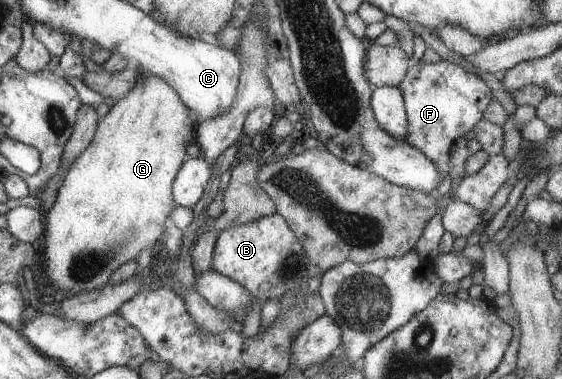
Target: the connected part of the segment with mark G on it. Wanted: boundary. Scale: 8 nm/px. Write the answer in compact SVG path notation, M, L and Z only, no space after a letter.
M139 68L138 71L139 83L126 96L109 102L110 110L98 120L93 141L71 163L57 191L56 201L46 211L42 275L55 288L70 291L74 296L108 283L116 269L136 260L140 251L152 250L158 243L160 235L166 231L166 219L174 209L174 177L187 159L188 144L196 141L196 122L179 93L160 76Z

